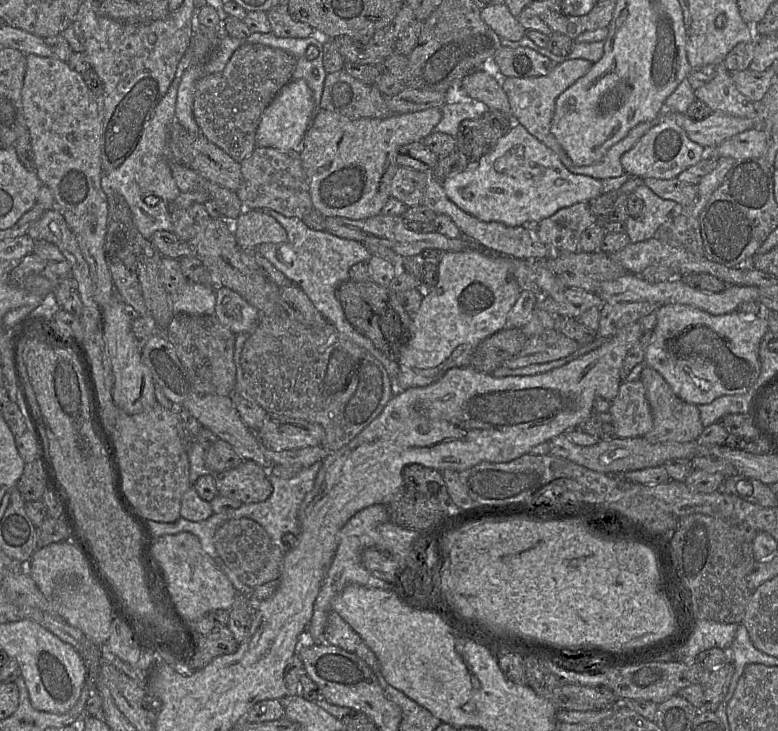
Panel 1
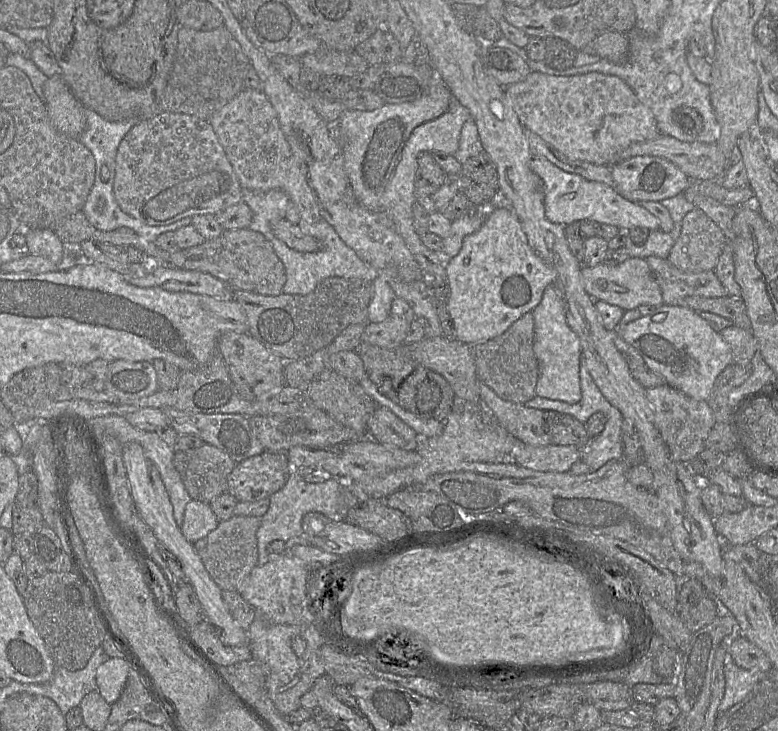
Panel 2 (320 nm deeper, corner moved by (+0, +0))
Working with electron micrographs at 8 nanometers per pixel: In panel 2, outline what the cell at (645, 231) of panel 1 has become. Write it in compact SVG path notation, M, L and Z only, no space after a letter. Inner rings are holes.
M674 223L673 229L669 233L663 232L661 229L650 231L647 240L641 245L634 244L632 239L626 235L624 246L632 258L645 260L649 256L657 256L666 259L680 236L681 228L681 224Z

